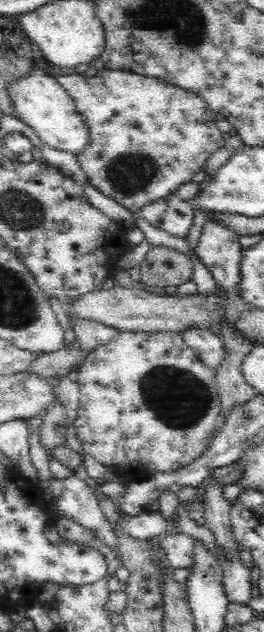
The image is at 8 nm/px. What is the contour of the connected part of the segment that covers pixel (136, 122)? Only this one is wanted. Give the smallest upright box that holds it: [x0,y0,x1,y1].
[57,67,225,215]

